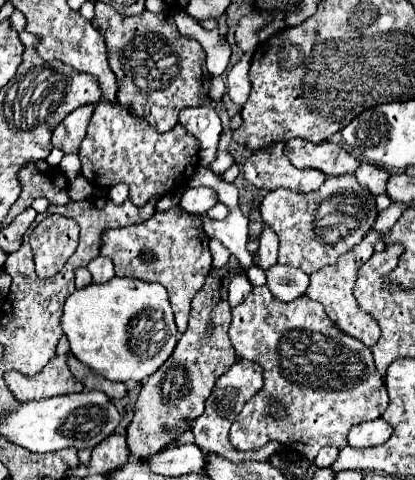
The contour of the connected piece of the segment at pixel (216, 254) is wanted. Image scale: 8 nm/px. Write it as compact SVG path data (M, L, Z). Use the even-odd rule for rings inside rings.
M210 239L210 253L212 253L212 259L214 259L216 267L226 265L226 261L230 257L230 251L218 239Z

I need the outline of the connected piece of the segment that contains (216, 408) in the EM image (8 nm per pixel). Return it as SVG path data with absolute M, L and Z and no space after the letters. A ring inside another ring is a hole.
M238 359L222 377L218 377L210 397L206 399L206 409L204 413L194 421L192 425L192 433L196 439L196 445L204 451L204 453L216 453L216 455L224 455L230 461L268 461L282 445L278 441L270 441L264 447L256 449L254 453L238 453L230 443L228 443L228 431L232 427L232 421L236 419L236 415L242 411L242 407L260 391L262 387L262 367L254 361L246 361L246 359Z

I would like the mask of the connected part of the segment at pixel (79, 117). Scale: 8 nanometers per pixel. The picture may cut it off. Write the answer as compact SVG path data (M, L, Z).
M84 105L74 109L52 133L52 145L64 153L78 153L78 147L86 135L88 121L92 117L94 105Z

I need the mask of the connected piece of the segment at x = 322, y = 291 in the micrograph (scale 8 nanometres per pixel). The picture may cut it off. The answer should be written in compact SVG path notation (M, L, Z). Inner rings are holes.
M370 229L368 235L356 247L352 247L352 251L340 255L340 259L332 267L324 267L324 271L316 271L316 275L310 275L310 287L306 291L306 297L310 297L310 299L314 299L314 301L318 301L318 303L324 305L328 317L332 319L332 323L340 331L344 331L346 335L350 335L354 339L360 339L366 347L372 347L380 339L380 327L378 327L378 323L372 317L368 317L364 311L358 309L356 299L352 295L352 287L356 283L356 271L358 271L358 267L364 261L370 259L370 255L372 255L374 245L376 245L378 239L380 239L380 235Z

